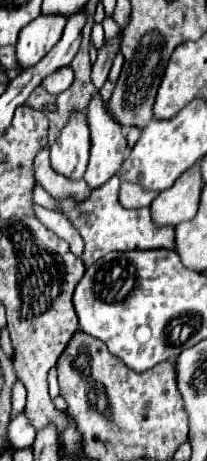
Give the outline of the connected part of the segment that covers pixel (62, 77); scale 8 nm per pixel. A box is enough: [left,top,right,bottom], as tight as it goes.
[42,67,74,95]

